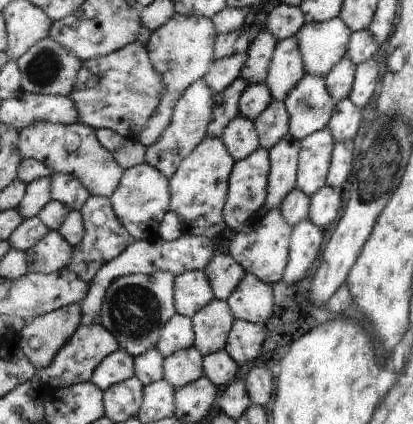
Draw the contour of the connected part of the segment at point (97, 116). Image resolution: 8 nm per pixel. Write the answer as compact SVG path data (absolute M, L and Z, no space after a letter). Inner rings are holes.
M135 41L109 56L84 62L71 98L80 112L80 124L96 130L111 129L126 139L136 139L142 130L148 128L148 121L158 108L162 92L163 78L152 67L146 44ZM92 76L99 78L96 86L88 86L86 82L86 78Z

